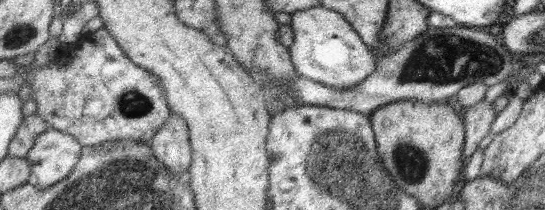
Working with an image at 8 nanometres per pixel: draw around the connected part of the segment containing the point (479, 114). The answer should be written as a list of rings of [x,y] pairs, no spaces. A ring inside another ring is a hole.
[[[483,100],[466,109],[463,118],[465,139],[463,140],[462,160],[467,159],[475,151],[482,137],[489,132],[490,123],[495,114],[493,102]]]

